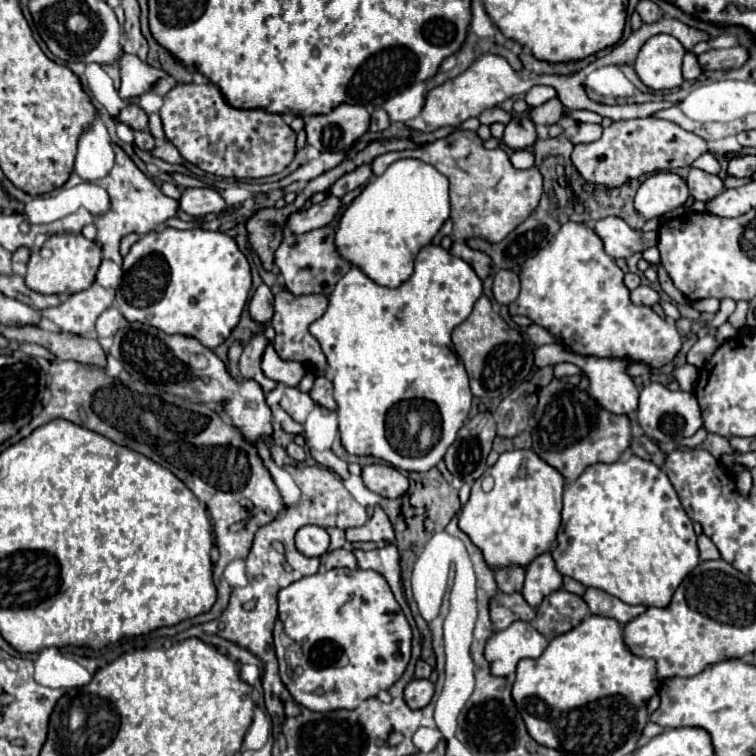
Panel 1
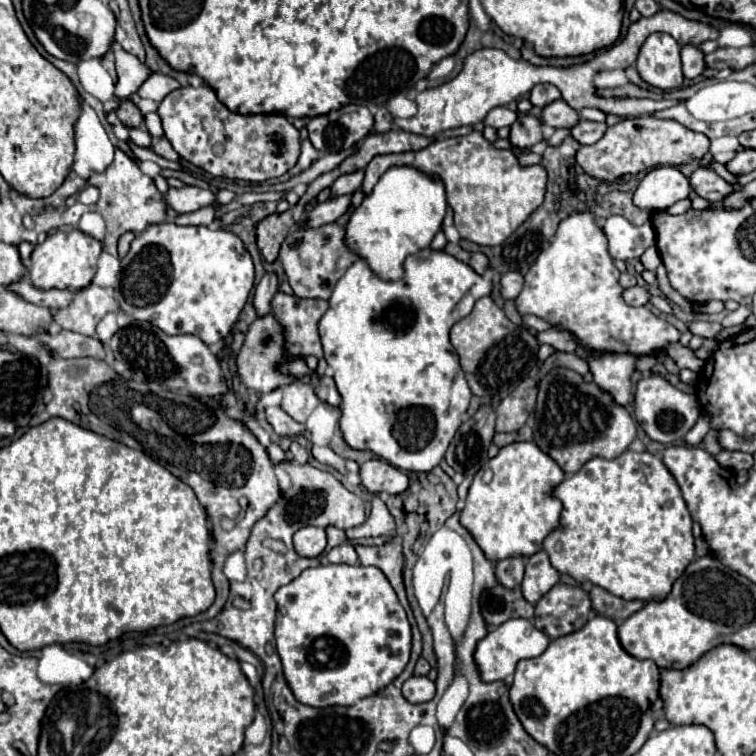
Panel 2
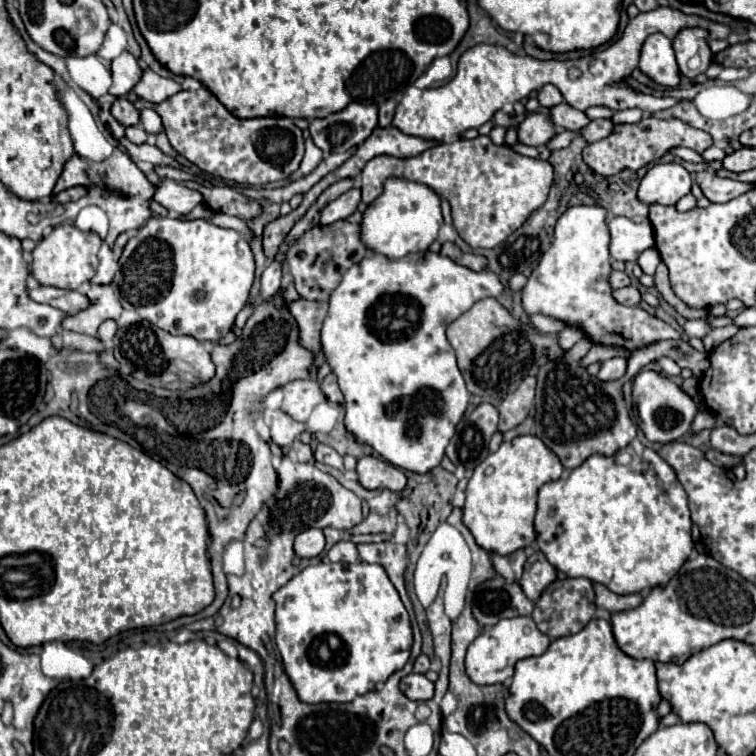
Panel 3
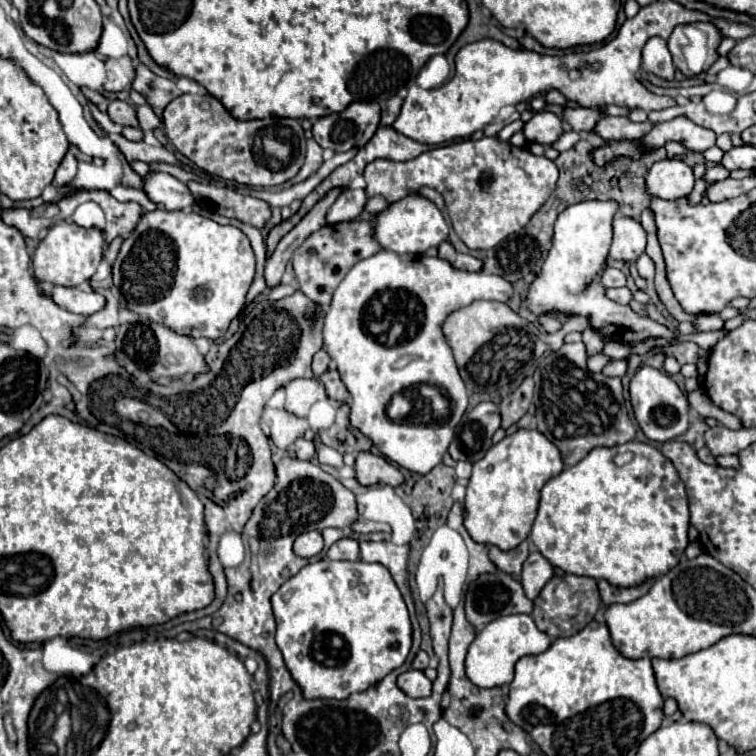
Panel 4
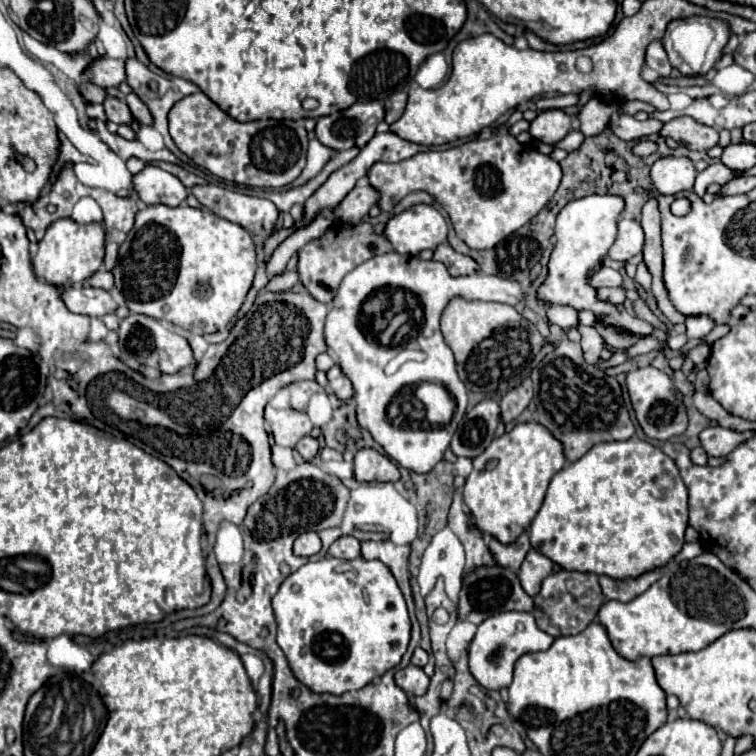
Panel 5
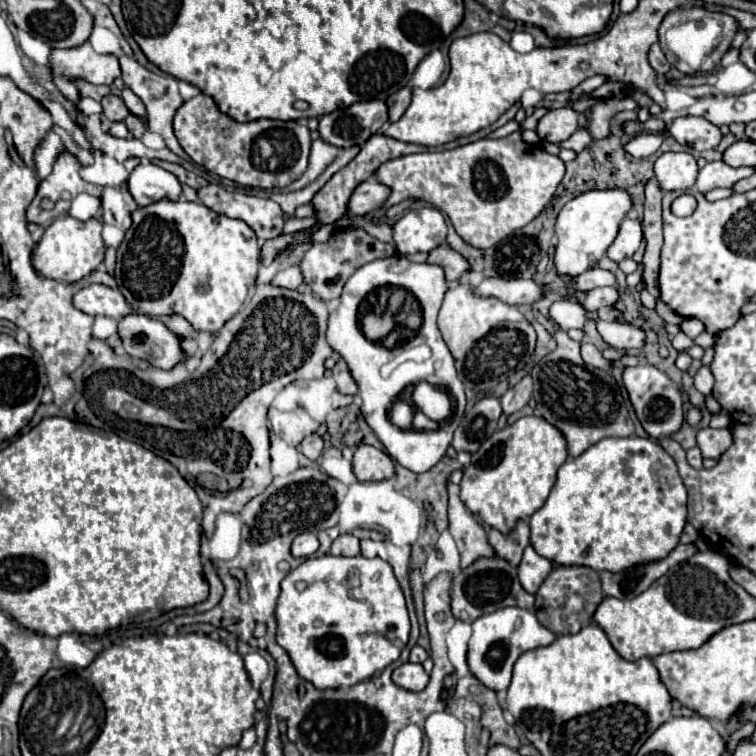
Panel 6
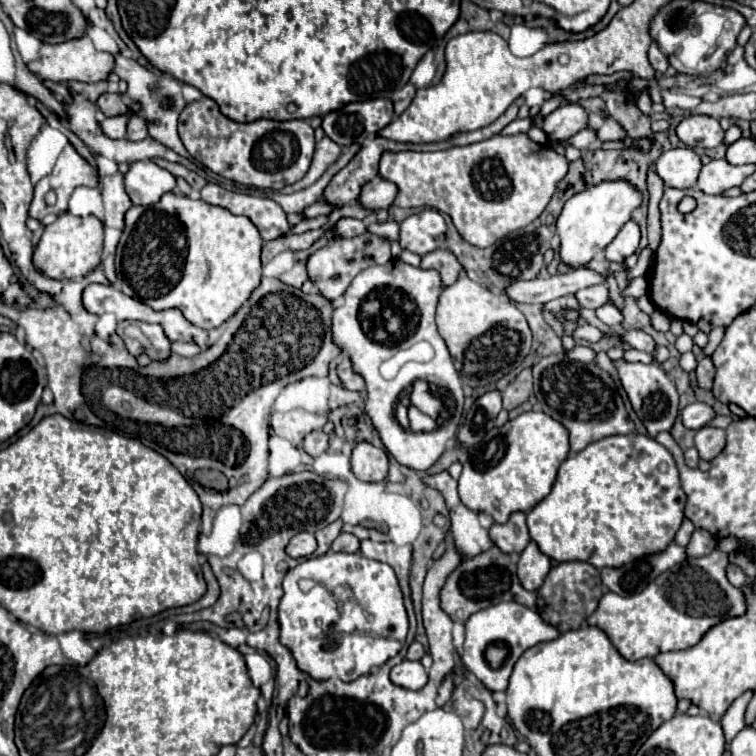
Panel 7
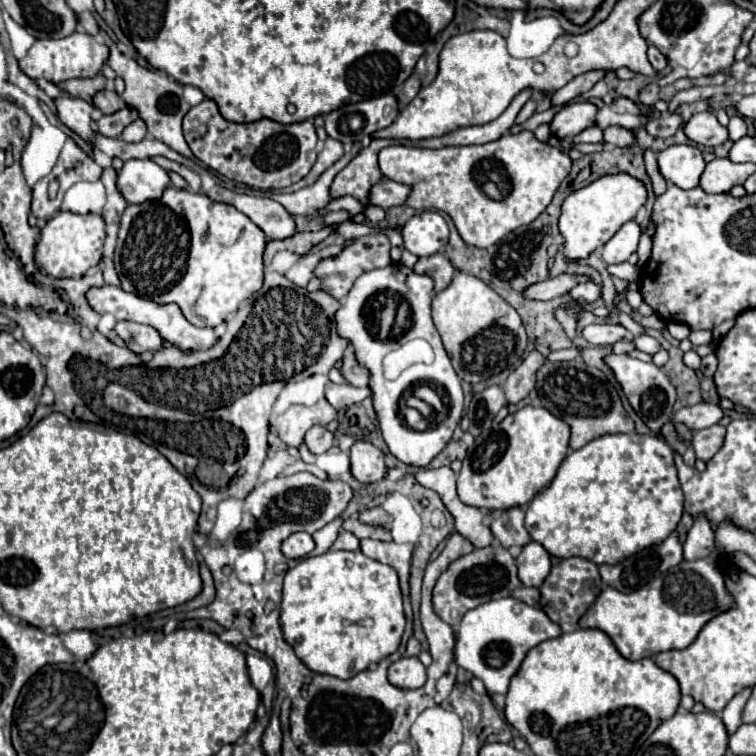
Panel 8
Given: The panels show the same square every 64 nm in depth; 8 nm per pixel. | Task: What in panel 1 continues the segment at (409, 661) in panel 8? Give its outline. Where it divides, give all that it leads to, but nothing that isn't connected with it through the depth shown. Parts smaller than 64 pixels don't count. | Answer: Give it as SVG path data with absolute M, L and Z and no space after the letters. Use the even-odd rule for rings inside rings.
M412 678L404 688L404 700L412 710L424 708L434 696L434 684L430 680Z

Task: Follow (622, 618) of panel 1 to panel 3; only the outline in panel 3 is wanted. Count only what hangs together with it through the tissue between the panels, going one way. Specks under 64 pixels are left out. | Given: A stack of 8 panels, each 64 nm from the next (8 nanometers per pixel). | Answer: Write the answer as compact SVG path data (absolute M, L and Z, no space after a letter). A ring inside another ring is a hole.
M594 584L594 592L596 592L596 606L600 606L608 612L630 610L630 608L636 608L644 600L642 594L626 594L626 596L614 594L604 584Z

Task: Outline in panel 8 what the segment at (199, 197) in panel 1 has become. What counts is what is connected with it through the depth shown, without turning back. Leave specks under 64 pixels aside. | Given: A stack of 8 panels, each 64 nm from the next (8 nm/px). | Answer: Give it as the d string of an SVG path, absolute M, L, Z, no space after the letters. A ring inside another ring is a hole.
M126 160L118 170L116 188L128 204L142 204L146 200L158 200L170 186L168 172L152 160Z

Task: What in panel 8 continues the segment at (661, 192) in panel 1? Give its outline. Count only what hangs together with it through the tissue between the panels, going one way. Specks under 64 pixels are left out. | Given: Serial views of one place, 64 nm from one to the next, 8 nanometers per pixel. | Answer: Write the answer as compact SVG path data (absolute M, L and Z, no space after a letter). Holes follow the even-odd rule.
M674 144L658 154L658 166L668 182L688 190L700 184L700 176L704 172L706 162L696 146Z

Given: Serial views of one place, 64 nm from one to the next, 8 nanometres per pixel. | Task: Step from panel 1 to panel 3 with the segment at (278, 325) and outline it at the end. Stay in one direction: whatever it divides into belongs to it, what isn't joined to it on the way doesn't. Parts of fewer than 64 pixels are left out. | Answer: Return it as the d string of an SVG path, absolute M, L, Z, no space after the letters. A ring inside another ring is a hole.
M298 300L290 304L290 312L294 314L300 328L300 344L312 352L320 350L320 328L326 310L328 310L326 302Z

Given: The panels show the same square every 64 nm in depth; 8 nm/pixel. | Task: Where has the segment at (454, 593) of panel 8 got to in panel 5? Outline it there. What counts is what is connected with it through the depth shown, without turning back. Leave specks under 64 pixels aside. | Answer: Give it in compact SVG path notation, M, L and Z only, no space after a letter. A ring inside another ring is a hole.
M500 564L482 566L482 568L474 568L462 578L462 588L458 594L458 618L460 620L480 624L488 616L494 616L506 610L524 610L524 612L532 610L532 598L526 596L526 592L522 590L518 582L518 576L510 568L500 566Z

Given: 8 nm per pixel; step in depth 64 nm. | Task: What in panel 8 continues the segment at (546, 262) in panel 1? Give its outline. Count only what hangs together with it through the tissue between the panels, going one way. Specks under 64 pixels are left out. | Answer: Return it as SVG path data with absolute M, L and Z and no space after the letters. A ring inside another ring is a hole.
M626 172L600 176L588 186L574 190L564 200L560 214L560 232L564 236L566 258L570 260L586 258L590 252L602 248L624 222L636 216L636 212L646 204L646 198L648 198L646 186Z

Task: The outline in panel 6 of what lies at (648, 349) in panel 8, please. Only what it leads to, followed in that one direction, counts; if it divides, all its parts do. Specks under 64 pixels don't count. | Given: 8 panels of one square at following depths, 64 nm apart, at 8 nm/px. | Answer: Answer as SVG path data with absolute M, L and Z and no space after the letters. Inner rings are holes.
M598 320L598 332L616 350L630 350L630 348L642 350L646 344L646 332L632 324L616 324L616 322Z

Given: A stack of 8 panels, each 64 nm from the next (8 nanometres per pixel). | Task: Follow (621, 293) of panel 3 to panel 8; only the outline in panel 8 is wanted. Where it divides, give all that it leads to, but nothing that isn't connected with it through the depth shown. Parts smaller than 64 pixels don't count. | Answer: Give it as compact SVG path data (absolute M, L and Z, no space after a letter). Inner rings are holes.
M586 282L586 284L576 284L570 292L572 298L580 300L580 302L596 302L600 298L600 286L596 286L594 282Z

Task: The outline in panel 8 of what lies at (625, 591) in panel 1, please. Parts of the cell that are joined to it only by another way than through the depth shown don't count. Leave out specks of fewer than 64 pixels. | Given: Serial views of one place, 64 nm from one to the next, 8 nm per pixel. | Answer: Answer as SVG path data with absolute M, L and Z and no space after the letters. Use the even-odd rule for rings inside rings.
M606 434L570 452L554 480L540 490L526 508L526 530L556 558L580 556L596 564L618 564L626 556L662 542L678 526L684 494L674 468L674 452L654 434Z

